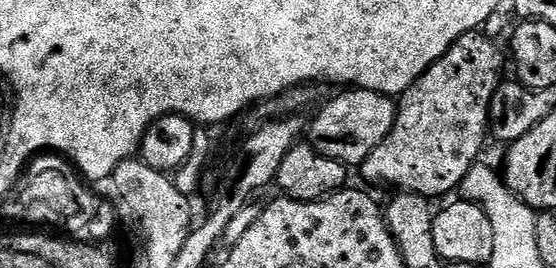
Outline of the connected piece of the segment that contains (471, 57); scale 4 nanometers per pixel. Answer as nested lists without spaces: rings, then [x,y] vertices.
[[[473,32],[463,34],[453,46],[448,49],[444,55],[434,65],[425,72],[418,81],[416,81],[409,90],[399,95],[398,105],[396,108],[396,119],[394,120],[394,128],[390,132],[390,136],[386,136],[386,140],[382,140],[382,144],[378,144],[378,148],[374,148],[374,152],[370,152],[370,156],[364,162],[360,163],[358,173],[368,182],[381,182],[384,186],[393,186],[391,189],[396,192],[406,194],[421,194],[423,198],[429,200],[437,200],[443,194],[448,194],[459,187],[460,181],[466,176],[466,172],[470,172],[470,168],[476,165],[481,157],[480,149],[484,146],[484,138],[489,137],[488,133],[488,109],[490,108],[490,100],[492,93],[502,81],[500,75],[500,50],[484,35],[484,32]]]

